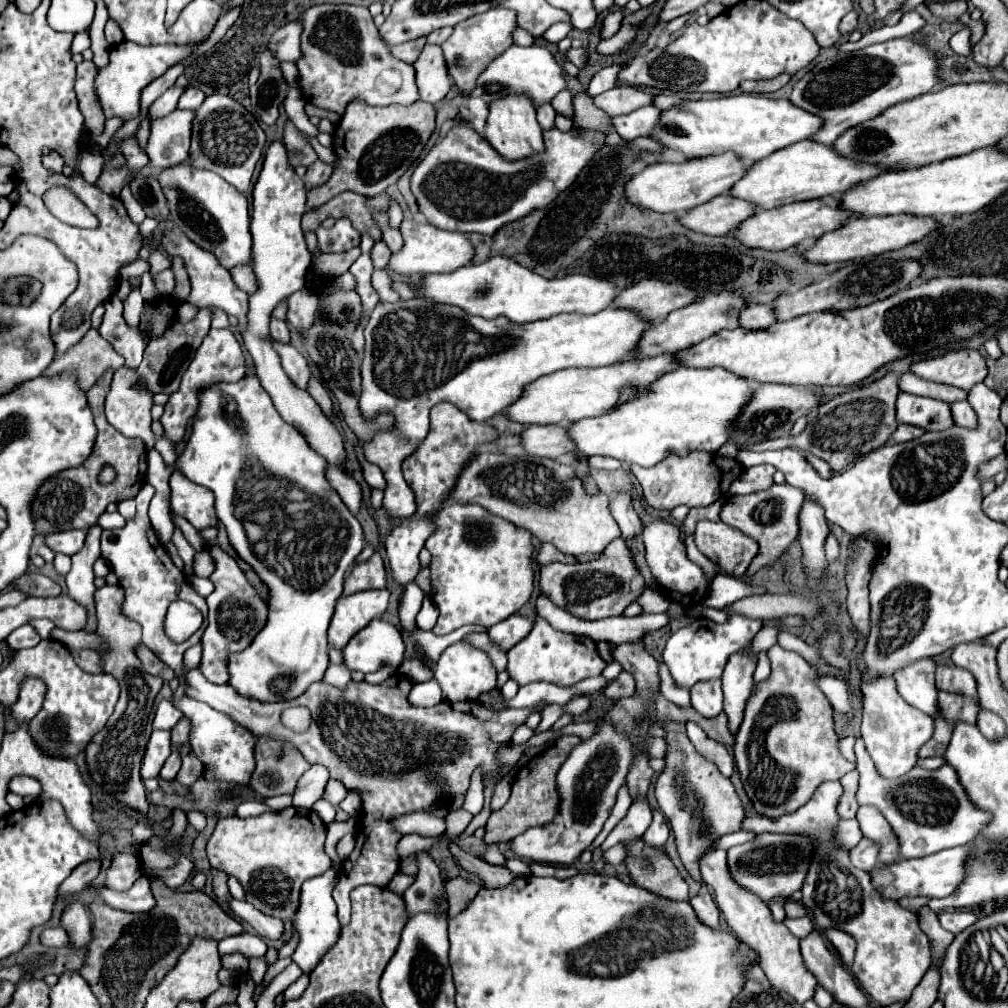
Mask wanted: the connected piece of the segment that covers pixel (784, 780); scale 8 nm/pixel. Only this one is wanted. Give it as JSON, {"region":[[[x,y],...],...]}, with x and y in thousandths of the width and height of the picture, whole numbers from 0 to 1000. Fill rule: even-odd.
{"region":[[[773,639],[765,641],[761,651],[765,655],[765,671],[749,681],[739,700],[737,716],[729,728],[727,748],[737,782],[749,804],[769,813],[793,804],[816,776],[832,774],[848,758],[840,756],[828,742],[826,704],[807,677],[811,667],[795,649],[777,645]],[[761,750],[771,760],[761,760]]]}

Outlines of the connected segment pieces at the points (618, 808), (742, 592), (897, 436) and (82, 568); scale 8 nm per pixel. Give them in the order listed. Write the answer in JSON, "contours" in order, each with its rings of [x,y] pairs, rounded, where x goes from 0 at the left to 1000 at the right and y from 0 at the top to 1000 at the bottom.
{"contours":[[[[620,777],[613,786],[612,796],[608,801],[604,812],[600,815],[597,824],[585,839],[587,843],[596,839],[606,823],[608,823],[608,821],[621,810],[626,798],[627,793],[624,790],[622,777]]],[[[711,569],[707,579],[705,579],[705,589],[699,591],[697,599],[717,605],[719,601],[727,599],[729,595],[733,595],[737,591],[745,591],[745,589],[759,589],[759,585],[751,583],[751,581],[745,581],[745,579],[739,579],[739,577],[731,575],[731,573]]],[[[892,421],[892,423],[890,423],[890,427],[886,429],[884,437],[886,437],[888,440],[892,440],[892,438],[902,438],[902,437],[908,437],[908,435],[912,435],[916,429],[918,429],[918,427],[916,427],[916,425],[912,425],[912,423]]],[[[98,522],[88,524],[84,542],[80,548],[70,552],[72,562],[70,562],[70,567],[64,571],[66,591],[70,591],[76,599],[80,599],[86,605],[86,619],[82,623],[82,627],[86,627],[86,629],[94,627],[94,623],[96,623],[94,597],[92,597],[92,587],[94,587],[92,560],[98,554],[98,532],[100,532]]]]}

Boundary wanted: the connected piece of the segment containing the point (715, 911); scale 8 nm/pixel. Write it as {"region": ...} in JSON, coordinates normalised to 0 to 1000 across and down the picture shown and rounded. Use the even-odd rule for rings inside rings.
{"region":[[[697,877],[697,883],[693,885],[693,889],[686,891],[684,897],[688,899],[688,903],[689,903],[689,907],[693,909],[693,915],[695,915],[695,917],[703,919],[703,921],[709,923],[709,925],[715,923],[715,919],[713,919],[713,901],[711,901],[711,897],[709,897],[709,893],[707,893],[707,889],[703,887],[703,883],[701,883],[699,877]]]}

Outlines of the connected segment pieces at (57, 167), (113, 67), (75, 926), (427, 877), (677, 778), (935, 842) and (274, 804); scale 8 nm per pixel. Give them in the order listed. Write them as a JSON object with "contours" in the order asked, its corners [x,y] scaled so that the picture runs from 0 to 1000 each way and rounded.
{"contours":[[[[53,149],[49,153],[43,153],[43,161],[47,167],[51,167],[56,172],[62,171],[63,165],[64,165],[63,157]]],[[[120,42],[110,48],[108,63],[104,67],[96,67],[94,75],[94,95],[104,113],[104,117],[120,117],[130,119],[138,115],[140,107],[140,91],[154,77],[164,73],[164,69],[178,60],[186,58],[193,46],[138,46],[130,42]]],[[[70,895],[61,907],[61,919],[70,923],[72,938],[84,940],[90,933],[90,911],[80,895]]],[[[418,843],[418,845],[412,845],[410,849],[414,853],[416,867],[412,871],[412,877],[408,877],[400,887],[406,909],[412,909],[412,907],[424,905],[424,903],[434,903],[430,897],[430,891],[443,889],[441,885],[438,885],[439,875],[436,871],[436,859],[426,849],[426,845]]],[[[662,726],[660,734],[664,738],[660,750],[662,760],[650,778],[650,790],[654,796],[654,804],[658,806],[670,827],[672,843],[682,865],[689,873],[695,873],[691,859],[693,849],[705,841],[705,831],[733,823],[733,817],[739,812],[737,800],[729,788],[725,774],[689,746],[682,728]]],[[[854,730],[848,736],[848,750],[852,766],[850,796],[852,800],[866,800],[878,810],[890,829],[894,851],[912,851],[932,843],[955,839],[963,835],[967,825],[971,825],[971,821],[975,821],[981,813],[979,806],[967,804],[967,800],[959,794],[959,788],[941,758],[936,758],[930,764],[908,760],[892,772],[878,772],[870,766]]],[[[281,788],[281,790],[275,790],[275,792],[263,792],[263,794],[259,794],[265,802],[269,802],[269,804],[281,804],[281,802],[285,802],[285,800],[289,800],[289,790],[287,788]]]]}

